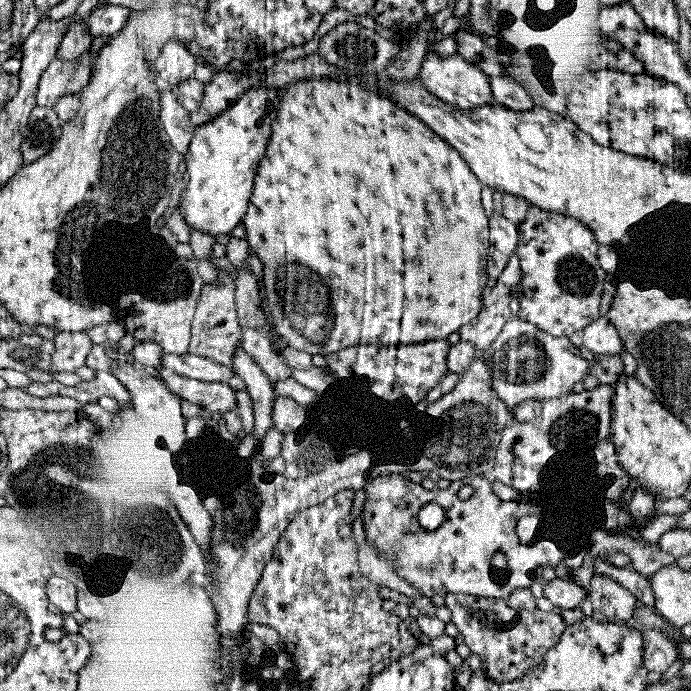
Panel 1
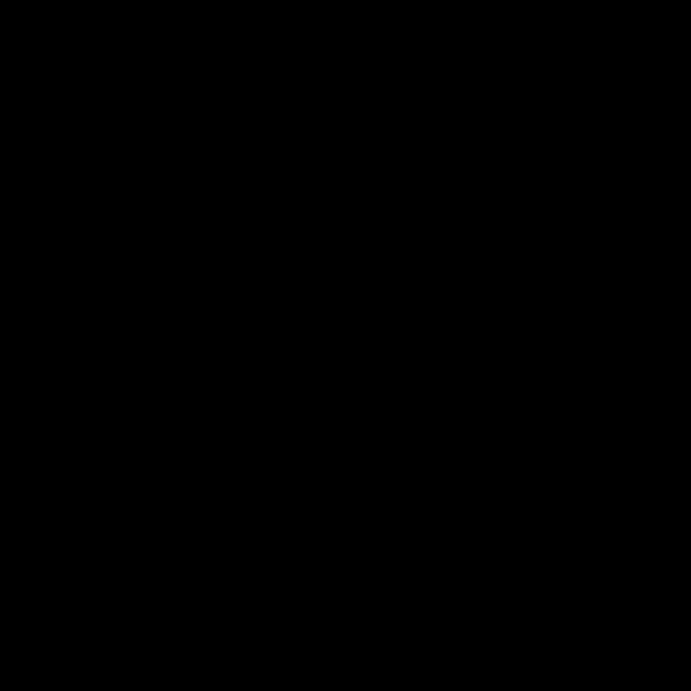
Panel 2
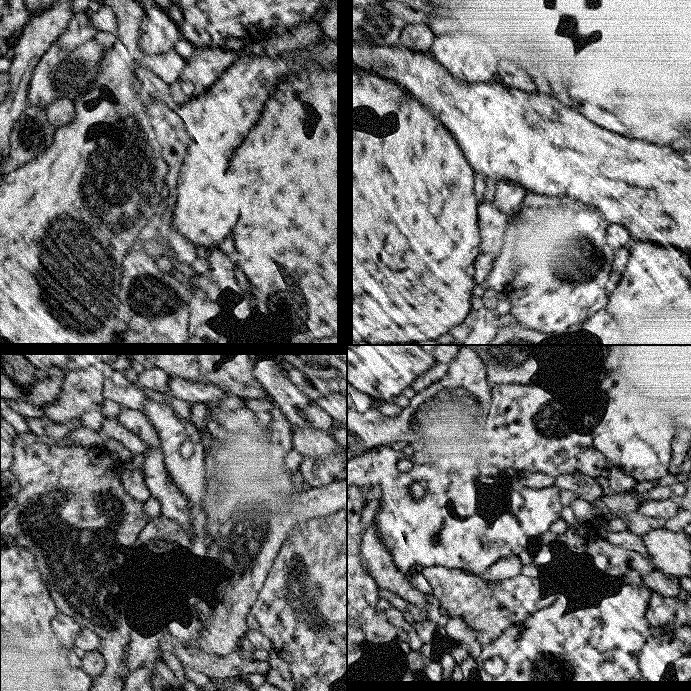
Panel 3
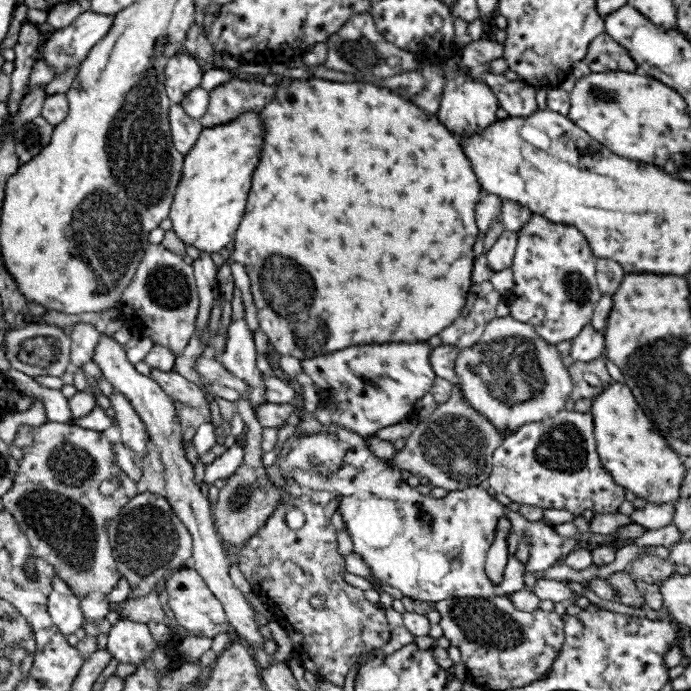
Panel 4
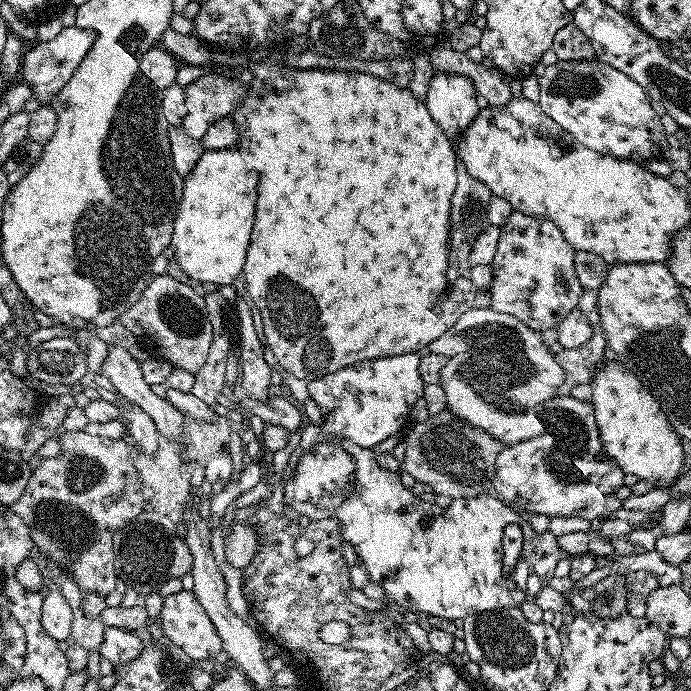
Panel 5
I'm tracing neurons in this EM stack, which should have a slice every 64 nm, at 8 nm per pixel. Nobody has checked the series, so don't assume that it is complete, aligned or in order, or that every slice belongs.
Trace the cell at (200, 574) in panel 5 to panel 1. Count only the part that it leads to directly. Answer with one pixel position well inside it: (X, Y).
(159, 409)

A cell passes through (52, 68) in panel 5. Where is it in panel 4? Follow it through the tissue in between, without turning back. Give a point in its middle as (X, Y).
(68, 48)

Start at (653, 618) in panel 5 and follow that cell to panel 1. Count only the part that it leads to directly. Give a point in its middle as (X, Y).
(677, 598)

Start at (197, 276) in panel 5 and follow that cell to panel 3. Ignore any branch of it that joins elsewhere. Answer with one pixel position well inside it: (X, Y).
(666, 196)

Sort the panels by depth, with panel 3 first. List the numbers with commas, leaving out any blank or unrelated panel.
3, 1, 4, 5

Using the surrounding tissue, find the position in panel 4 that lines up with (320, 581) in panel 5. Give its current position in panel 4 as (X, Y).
(309, 553)

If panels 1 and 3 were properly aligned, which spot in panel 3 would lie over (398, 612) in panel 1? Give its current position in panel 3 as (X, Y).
(389, 613)

